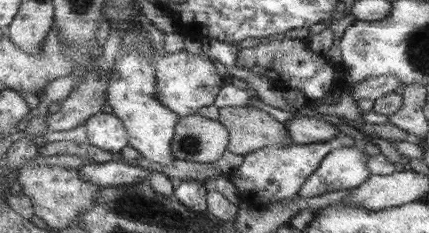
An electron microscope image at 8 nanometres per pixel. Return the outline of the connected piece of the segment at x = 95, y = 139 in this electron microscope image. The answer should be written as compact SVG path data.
M101 111L86 124L88 141L112 153L120 153L130 145L130 134L123 121L115 113Z

